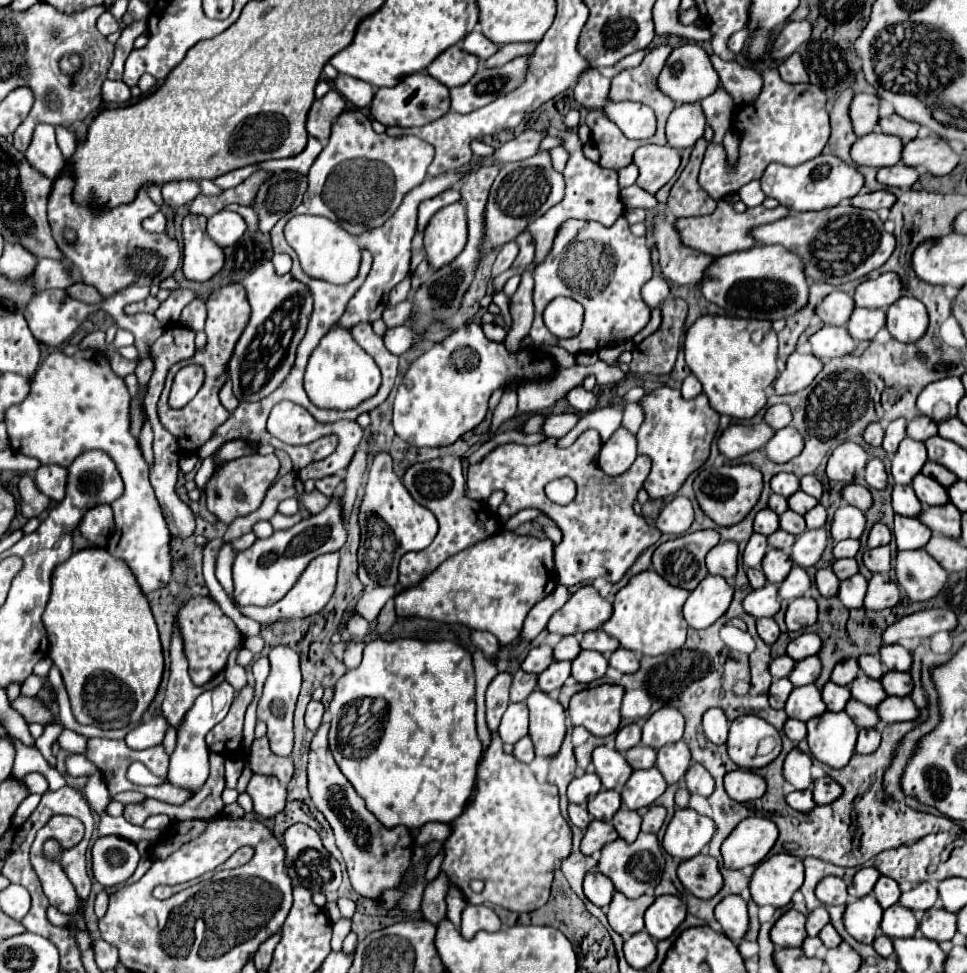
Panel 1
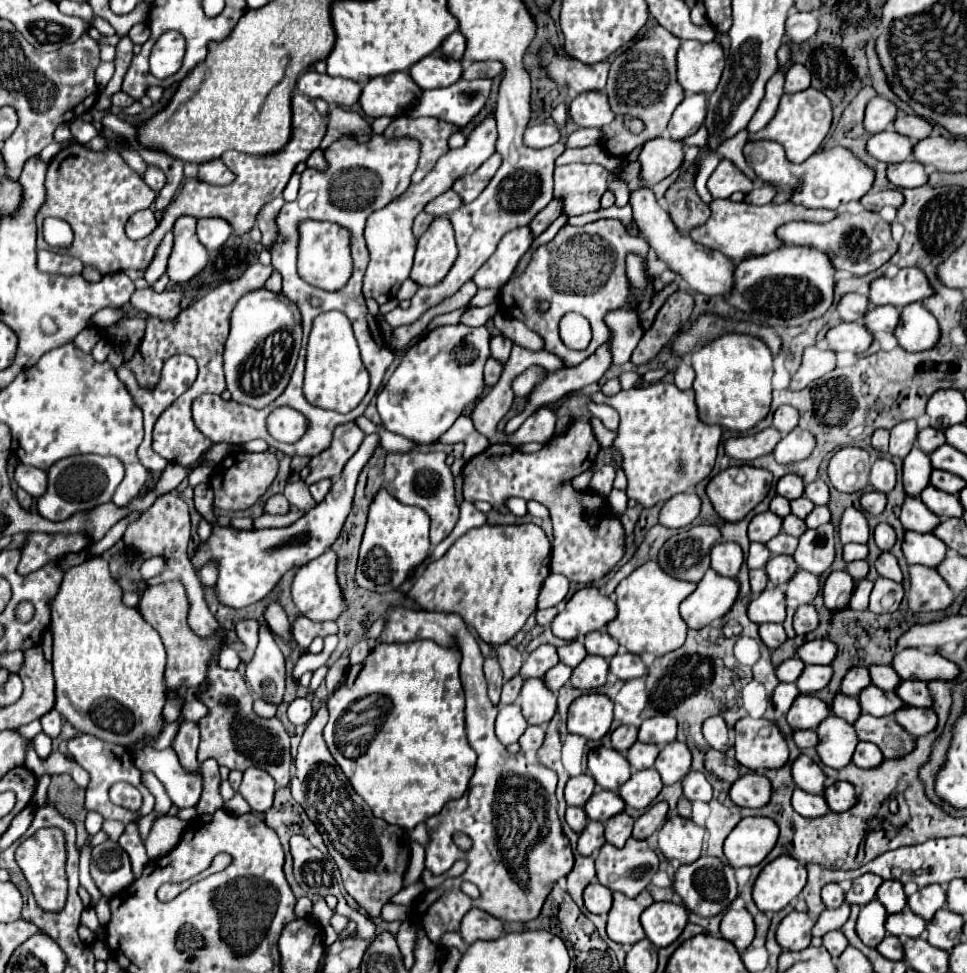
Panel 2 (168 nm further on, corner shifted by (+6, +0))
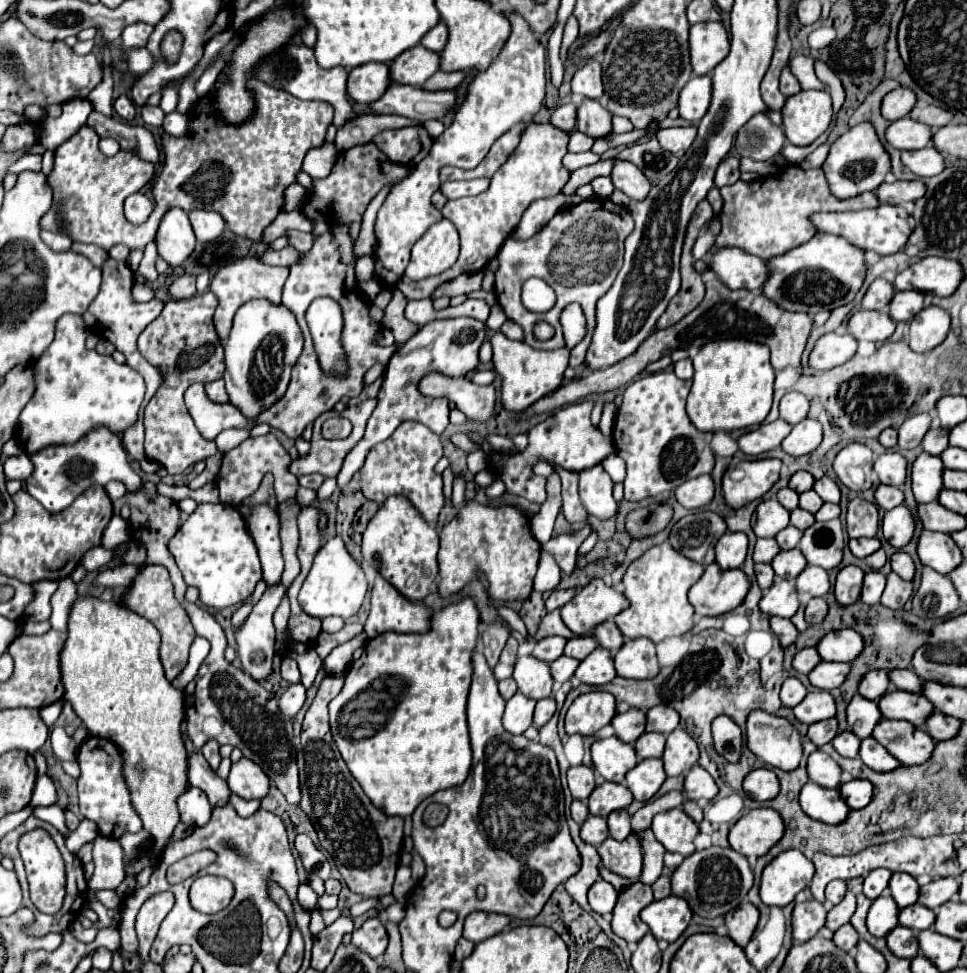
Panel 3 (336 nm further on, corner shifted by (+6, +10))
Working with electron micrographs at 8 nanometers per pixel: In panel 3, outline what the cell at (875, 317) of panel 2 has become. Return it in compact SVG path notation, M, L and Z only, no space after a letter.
M900 291L888 305L890 317L898 321L912 321L924 309L924 293L920 291Z

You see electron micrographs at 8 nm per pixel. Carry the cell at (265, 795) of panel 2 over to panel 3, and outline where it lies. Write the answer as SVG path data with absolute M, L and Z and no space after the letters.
M242 757L240 761L232 763L228 787L242 799L264 799L268 795L270 781L256 763Z

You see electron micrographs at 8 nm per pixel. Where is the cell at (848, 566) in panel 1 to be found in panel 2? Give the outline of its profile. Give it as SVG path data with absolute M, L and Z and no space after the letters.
M850 561L850 563L846 563L846 573L850 577L854 577L854 581L864 579L868 573L868 563L866 561Z

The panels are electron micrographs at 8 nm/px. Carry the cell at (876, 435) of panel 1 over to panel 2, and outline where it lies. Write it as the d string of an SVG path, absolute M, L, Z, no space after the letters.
M876 429L870 437L870 443L872 443L874 449L886 453L888 451L888 431L886 429Z

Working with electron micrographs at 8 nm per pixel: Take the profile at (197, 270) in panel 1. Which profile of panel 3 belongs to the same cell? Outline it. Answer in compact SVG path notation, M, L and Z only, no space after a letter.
M170 209L160 221L156 233L158 255L172 267L180 265L196 245L196 237L188 219L188 213L182 209Z

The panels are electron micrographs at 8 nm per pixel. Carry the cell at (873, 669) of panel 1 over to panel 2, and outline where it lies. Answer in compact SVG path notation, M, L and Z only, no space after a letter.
M874 665L870 671L870 677L872 677L872 683L884 691L894 691L898 687L898 683L902 681L896 671L890 667L890 665Z

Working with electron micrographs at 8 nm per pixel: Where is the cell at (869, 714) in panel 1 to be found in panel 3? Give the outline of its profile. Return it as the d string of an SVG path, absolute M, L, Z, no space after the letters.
M882 719L874 727L872 737L904 765L926 763L934 751L934 739L926 731L912 727L908 721Z

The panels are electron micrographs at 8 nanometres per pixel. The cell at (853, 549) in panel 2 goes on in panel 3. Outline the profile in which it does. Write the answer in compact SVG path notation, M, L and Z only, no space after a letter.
M872 537L872 539L850 539L850 551L858 559L866 559L868 555L872 555L878 549L880 549L880 541L876 537Z

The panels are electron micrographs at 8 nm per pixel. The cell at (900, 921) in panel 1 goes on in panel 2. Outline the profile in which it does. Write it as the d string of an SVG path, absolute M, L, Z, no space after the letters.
M908 907L902 909L900 913L888 915L888 921L886 921L886 933L896 937L920 937L924 927L926 927L926 921L920 915L912 913Z

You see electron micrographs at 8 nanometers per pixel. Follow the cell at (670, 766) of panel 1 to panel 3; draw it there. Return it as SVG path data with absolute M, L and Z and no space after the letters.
M680 727L674 729L668 735L666 749L662 755L666 775L676 777L676 775L684 775L686 771L690 771L698 763L698 749L696 747L698 747L696 741L684 729L680 729Z

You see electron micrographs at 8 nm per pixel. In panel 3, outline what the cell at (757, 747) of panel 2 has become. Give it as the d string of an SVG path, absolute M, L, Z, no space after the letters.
M752 711L746 727L750 751L764 763L782 771L794 771L802 759L800 731L778 715Z

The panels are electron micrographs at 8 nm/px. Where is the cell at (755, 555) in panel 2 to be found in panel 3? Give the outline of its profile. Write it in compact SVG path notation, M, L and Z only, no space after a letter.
M758 539L754 547L754 563L772 563L772 559L780 553L776 539Z

